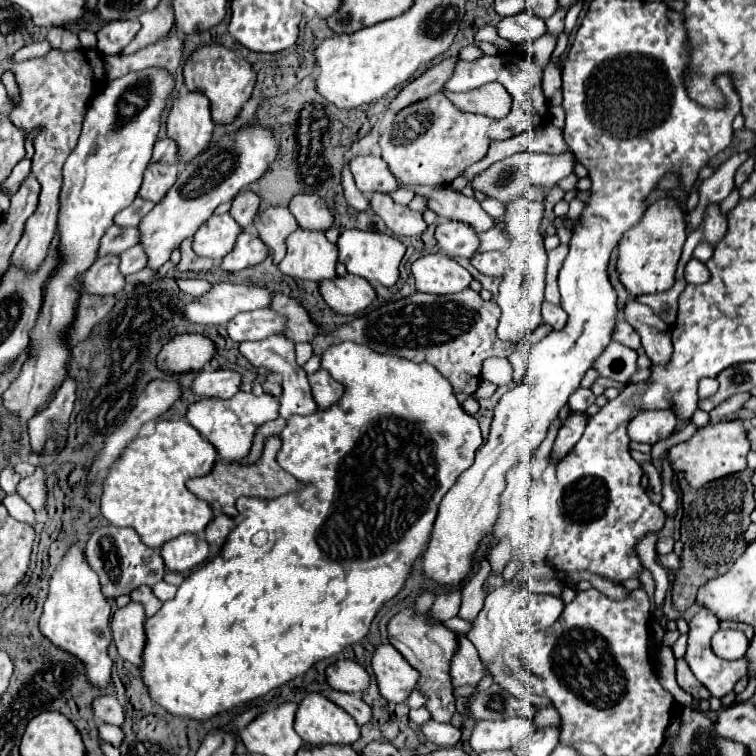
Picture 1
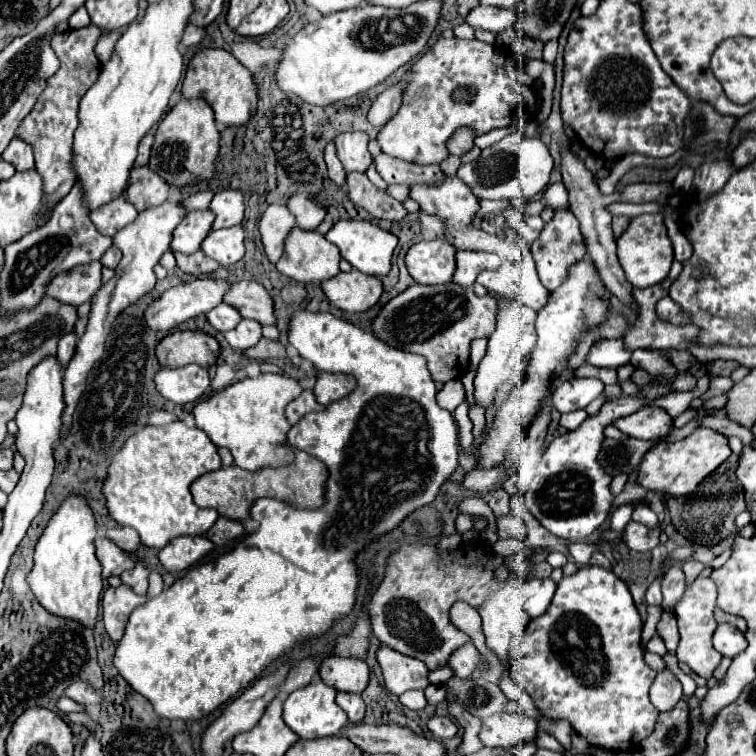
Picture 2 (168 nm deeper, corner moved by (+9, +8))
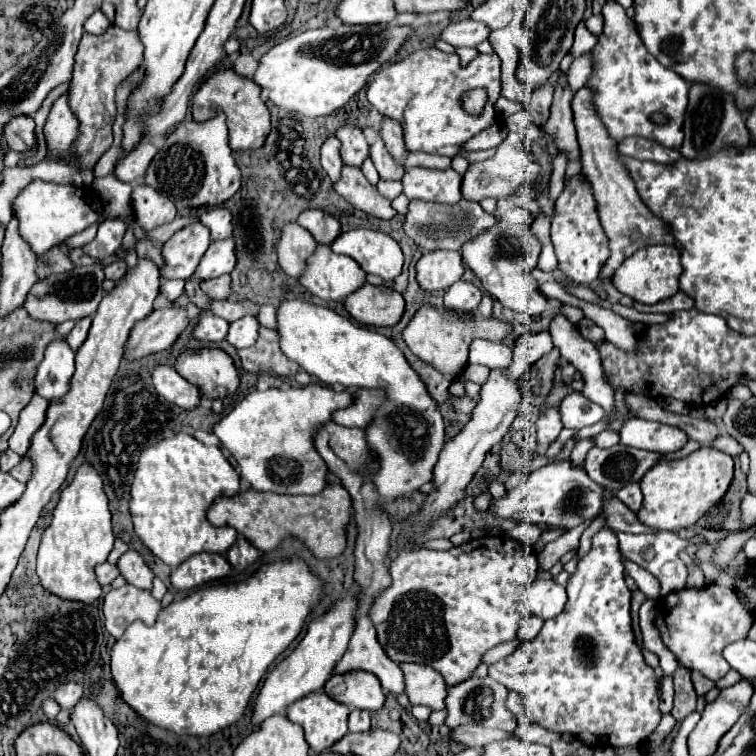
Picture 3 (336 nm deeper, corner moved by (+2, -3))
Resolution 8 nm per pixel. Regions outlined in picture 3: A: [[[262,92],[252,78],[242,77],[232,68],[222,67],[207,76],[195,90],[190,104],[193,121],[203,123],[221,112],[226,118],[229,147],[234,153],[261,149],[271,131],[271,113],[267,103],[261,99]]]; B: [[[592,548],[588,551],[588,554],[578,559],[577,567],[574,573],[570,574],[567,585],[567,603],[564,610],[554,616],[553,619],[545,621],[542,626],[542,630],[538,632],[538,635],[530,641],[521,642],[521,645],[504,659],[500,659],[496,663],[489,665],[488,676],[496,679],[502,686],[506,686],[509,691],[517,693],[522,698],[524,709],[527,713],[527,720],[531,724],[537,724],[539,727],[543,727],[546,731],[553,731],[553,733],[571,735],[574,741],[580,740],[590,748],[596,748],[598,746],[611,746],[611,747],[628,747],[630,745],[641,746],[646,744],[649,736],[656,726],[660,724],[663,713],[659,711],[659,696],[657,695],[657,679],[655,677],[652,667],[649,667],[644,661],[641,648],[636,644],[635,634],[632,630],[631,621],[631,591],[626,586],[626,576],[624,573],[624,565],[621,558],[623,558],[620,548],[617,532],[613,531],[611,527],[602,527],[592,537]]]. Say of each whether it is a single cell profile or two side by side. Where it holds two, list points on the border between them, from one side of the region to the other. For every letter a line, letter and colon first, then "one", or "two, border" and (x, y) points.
A: one
B: one

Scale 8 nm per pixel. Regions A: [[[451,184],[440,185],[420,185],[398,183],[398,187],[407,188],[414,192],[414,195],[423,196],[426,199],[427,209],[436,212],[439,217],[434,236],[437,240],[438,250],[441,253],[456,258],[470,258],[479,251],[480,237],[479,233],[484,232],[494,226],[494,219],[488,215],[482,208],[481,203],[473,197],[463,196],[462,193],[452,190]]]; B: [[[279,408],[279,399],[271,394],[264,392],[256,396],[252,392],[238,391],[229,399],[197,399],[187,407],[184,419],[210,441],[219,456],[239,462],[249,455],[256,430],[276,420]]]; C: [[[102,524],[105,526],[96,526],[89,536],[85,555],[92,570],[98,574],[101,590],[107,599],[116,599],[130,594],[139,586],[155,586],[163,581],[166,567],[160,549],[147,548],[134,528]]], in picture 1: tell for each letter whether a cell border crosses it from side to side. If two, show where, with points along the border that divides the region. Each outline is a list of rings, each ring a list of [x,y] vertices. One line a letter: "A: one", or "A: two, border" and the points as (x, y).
A: two, border (439, 219), (462, 220), (470, 223), (479, 232)
B: one
C: one

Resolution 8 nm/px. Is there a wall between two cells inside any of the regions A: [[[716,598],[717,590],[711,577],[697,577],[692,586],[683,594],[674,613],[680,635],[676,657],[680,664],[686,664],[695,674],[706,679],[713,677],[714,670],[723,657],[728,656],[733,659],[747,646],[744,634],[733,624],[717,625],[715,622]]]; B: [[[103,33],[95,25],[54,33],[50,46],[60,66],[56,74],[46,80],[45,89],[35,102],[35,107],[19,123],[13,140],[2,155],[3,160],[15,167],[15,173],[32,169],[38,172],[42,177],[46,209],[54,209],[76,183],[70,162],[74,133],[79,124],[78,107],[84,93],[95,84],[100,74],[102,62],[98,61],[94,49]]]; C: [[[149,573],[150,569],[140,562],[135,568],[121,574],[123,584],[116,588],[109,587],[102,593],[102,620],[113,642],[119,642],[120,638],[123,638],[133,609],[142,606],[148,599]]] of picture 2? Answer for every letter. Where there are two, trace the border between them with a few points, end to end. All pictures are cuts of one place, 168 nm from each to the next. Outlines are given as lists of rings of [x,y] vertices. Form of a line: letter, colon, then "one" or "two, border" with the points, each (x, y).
A: two, border (718, 625), (712, 631), (711, 644), (724, 656)
B: two, border (14, 138), (18, 137), (30, 145), (34, 168)
C: two, border (123, 584), (125, 583), (141, 595), (146, 595)

